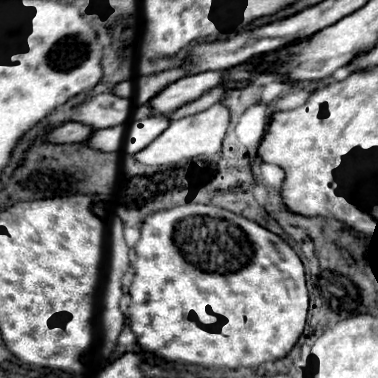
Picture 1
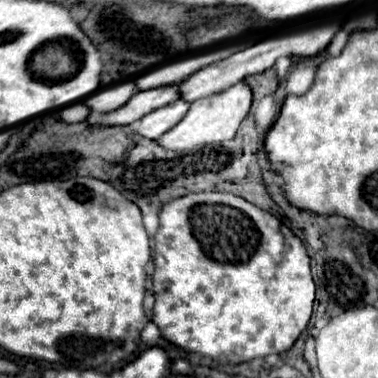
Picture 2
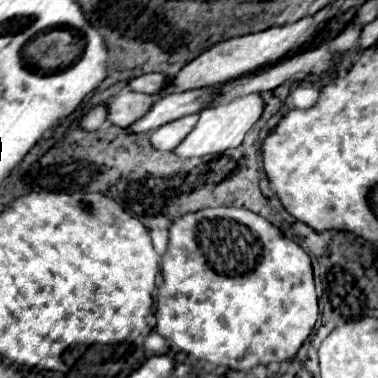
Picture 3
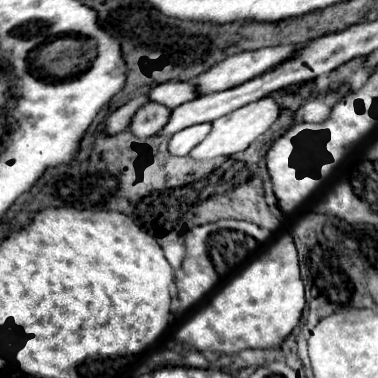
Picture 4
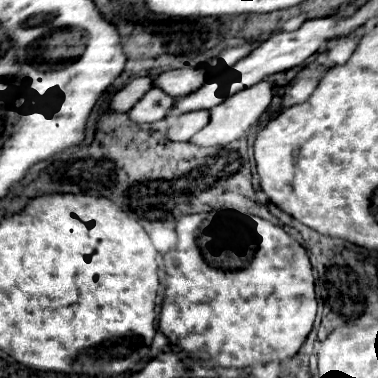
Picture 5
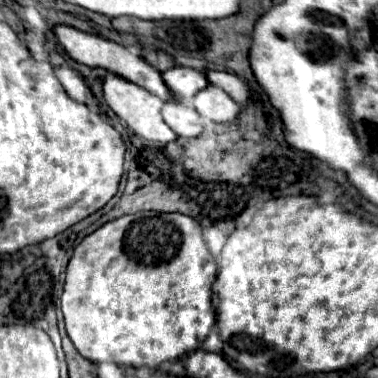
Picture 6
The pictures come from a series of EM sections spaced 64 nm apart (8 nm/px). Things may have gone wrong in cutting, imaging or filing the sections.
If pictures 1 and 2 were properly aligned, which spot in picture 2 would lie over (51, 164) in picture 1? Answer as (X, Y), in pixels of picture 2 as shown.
(34, 151)

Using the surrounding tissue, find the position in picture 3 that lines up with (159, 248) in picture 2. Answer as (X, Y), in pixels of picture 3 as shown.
(164, 264)

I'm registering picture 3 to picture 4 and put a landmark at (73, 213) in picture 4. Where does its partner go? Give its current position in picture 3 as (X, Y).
(60, 198)

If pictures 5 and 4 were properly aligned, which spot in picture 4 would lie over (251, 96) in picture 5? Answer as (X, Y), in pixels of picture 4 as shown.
(260, 107)

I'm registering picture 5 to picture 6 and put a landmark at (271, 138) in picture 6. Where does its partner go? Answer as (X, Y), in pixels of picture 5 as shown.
(106, 138)

